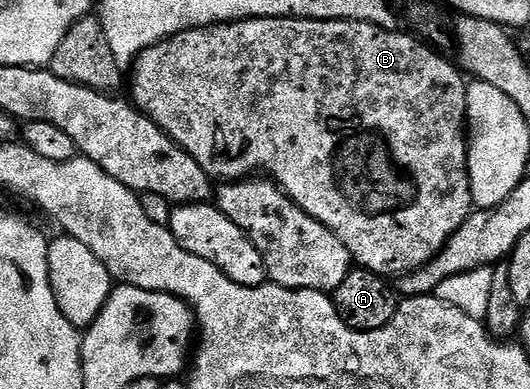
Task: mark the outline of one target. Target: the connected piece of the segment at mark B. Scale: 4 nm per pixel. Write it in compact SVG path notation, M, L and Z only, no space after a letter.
M237 19L234 23L214 23L210 27L195 27L189 31L171 35L169 39L163 39L161 43L155 43L152 47L146 48L136 58L135 64L130 71L130 74L132 74L132 95L130 94L130 99L139 111L147 115L149 119L154 120L180 148L186 153L190 153L190 157L194 157L194 161L198 161L198 165L202 165L204 172L213 180L235 181L237 179L247 179L253 173L266 173L267 178L271 179L274 183L279 183L281 189L302 210L310 213L310 217L322 221L322 225L326 225L326 229L330 229L338 237L338 241L342 241L342 245L346 245L346 249L352 255L353 264L357 268L372 271L376 275L385 277L408 275L411 271L418 270L419 267L425 267L441 251L446 245L446 241L450 241L452 234L472 214L474 204L472 202L472 190L470 189L470 177L468 176L469 140L466 138L466 120L468 118L468 114L466 113L466 93L468 92L468 83L462 74L461 68L453 60L452 64L450 60L443 59L440 56L443 54L439 50L433 49L427 42L417 38L415 34L412 34L413 36L403 35L402 31L400 29L387 31L381 27L375 27L372 23L363 23L357 19Z

